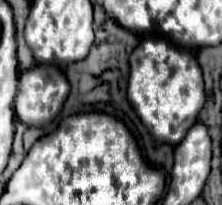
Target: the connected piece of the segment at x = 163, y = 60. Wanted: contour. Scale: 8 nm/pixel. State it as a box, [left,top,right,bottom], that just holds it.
[127,38,205,146]

